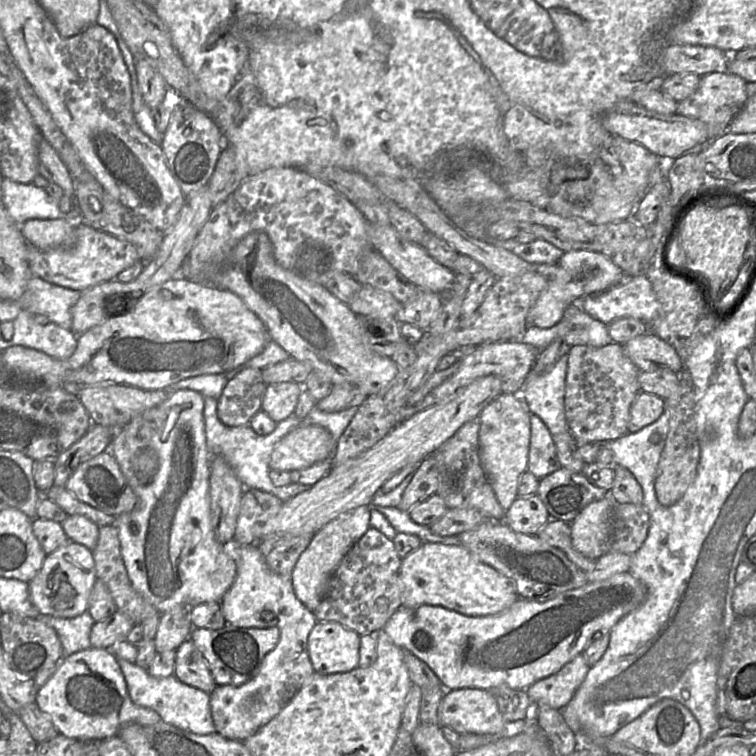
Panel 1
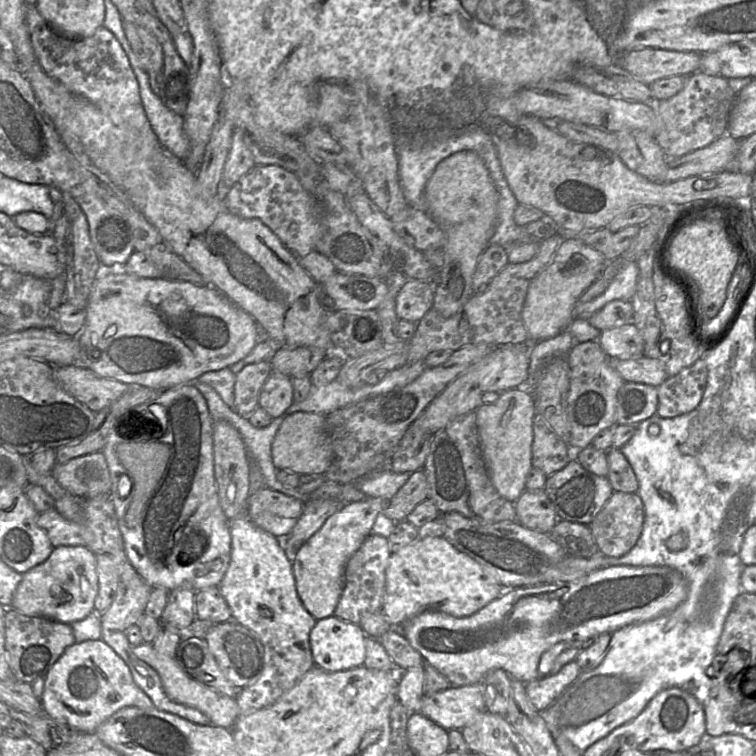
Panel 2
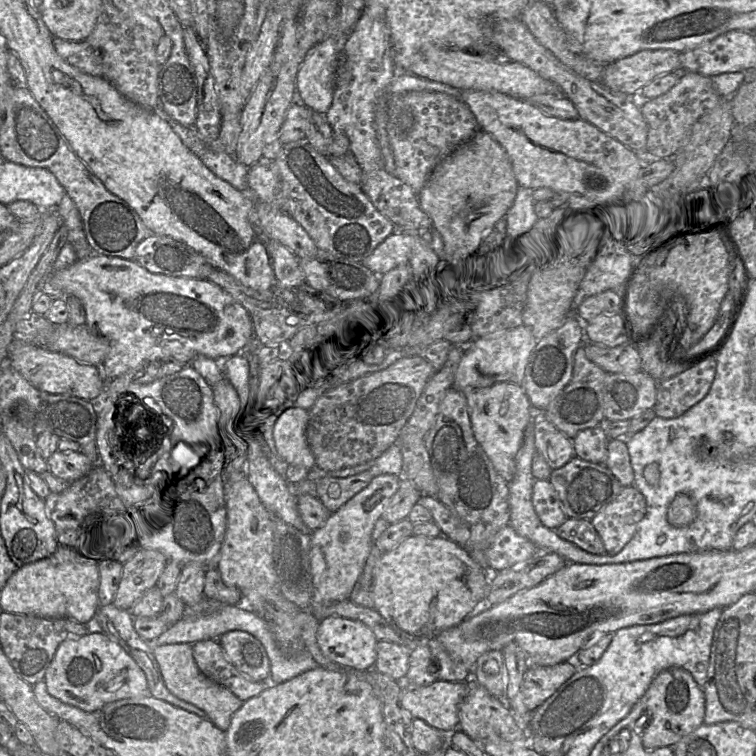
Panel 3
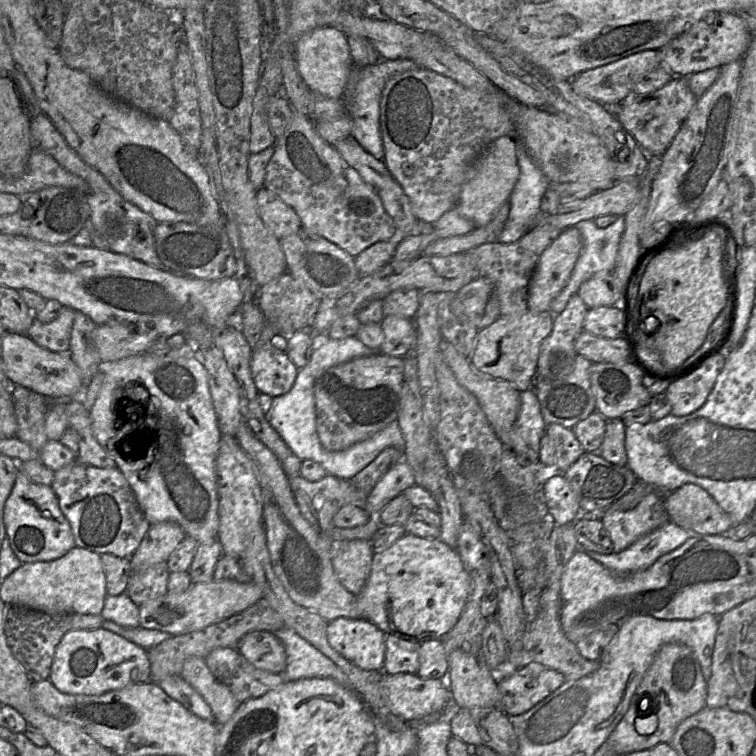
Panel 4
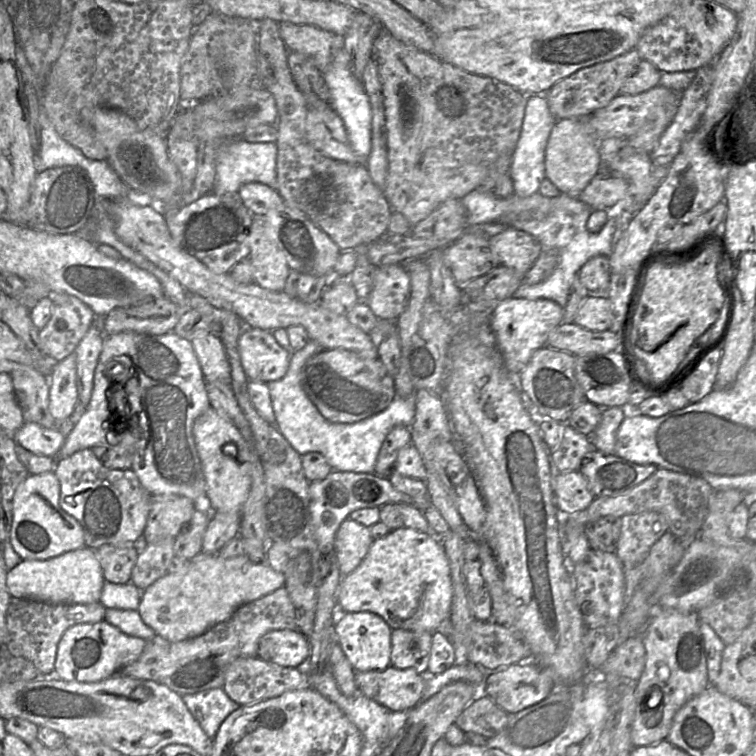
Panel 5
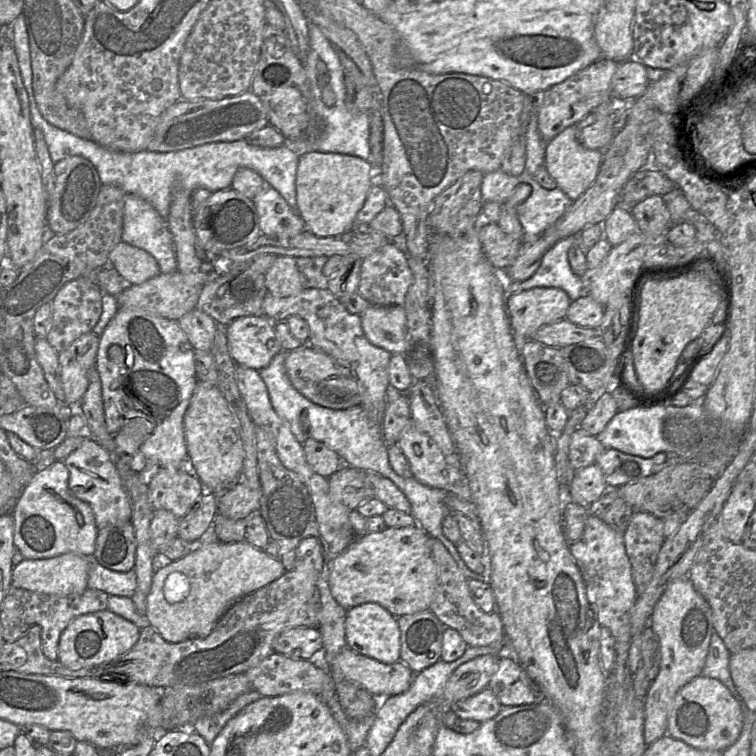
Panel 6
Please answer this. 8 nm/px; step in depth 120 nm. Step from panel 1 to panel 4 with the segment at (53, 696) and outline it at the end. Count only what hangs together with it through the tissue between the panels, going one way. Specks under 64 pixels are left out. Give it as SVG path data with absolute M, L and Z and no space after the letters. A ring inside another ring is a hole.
M103 629L68 631L56 647L48 678L57 690L70 695L102 695L150 681L147 650Z

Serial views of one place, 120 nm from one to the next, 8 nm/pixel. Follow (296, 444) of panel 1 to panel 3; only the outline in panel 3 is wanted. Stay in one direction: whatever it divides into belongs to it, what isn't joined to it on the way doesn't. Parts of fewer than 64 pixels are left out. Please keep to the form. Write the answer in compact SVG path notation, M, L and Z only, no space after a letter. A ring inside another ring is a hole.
M289 408L278 418L273 432L277 454L289 465L318 467L307 440L311 408Z

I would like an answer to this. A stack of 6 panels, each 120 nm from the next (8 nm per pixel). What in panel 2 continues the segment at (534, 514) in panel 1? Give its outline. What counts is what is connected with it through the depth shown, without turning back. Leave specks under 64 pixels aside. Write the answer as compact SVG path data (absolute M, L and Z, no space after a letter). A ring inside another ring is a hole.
M543 489L525 490L514 504L516 521L529 529L548 534L559 521L556 510Z

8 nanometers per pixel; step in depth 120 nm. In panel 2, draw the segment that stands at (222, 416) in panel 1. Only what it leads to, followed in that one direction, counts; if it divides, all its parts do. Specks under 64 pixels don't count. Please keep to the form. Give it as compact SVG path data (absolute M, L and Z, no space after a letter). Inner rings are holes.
M260 361L247 364L236 373L233 409L240 416L249 417L259 405L261 388L271 371L270 361Z

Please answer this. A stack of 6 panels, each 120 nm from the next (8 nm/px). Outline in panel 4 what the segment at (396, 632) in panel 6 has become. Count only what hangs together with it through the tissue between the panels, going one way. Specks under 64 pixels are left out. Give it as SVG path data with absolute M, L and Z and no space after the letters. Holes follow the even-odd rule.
M339 617L328 622L327 640L345 659L364 670L382 671L386 633L364 618Z

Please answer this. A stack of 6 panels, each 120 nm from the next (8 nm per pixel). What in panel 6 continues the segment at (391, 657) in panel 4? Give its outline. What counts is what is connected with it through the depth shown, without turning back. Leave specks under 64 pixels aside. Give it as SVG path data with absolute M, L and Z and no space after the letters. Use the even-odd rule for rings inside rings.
M428 609L397 618L400 630L400 661L413 673L435 664L441 656L445 625Z

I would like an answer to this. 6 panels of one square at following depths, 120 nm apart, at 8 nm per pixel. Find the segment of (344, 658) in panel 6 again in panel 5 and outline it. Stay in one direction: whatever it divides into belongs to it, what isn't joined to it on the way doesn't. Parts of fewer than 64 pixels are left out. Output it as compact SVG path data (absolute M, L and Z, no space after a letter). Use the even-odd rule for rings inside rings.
M390 665L385 670L356 671L355 681L360 693L397 712L412 710L421 702L426 675Z

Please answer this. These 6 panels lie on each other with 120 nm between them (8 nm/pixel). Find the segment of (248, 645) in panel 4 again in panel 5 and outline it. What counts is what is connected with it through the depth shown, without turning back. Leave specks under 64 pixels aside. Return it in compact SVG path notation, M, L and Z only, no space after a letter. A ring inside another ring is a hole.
M296 630L270 631L259 641L257 658L282 667L296 668L307 662L310 645L306 636Z

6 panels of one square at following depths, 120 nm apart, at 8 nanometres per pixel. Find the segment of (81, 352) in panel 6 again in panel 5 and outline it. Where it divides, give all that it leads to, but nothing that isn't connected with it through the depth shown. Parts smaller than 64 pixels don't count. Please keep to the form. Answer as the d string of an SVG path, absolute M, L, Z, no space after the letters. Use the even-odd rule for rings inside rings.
M72 352L55 364L51 375L49 411L57 421L70 417L79 401L76 376L76 355Z

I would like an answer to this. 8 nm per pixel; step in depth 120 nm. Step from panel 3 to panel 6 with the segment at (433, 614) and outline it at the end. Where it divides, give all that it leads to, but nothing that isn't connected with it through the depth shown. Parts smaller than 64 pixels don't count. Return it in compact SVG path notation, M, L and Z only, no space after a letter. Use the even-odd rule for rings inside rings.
M419 526L386 528L355 538L348 548L330 557L329 588L334 600L346 610L364 603L376 603L396 618L428 610L437 585L437 567L431 555L430 536Z

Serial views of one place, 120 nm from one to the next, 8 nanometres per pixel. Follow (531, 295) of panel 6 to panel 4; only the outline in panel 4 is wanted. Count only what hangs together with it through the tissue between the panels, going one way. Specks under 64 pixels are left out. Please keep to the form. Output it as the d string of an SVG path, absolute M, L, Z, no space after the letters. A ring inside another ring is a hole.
M526 312L516 316L500 316L489 326L478 331L473 351L469 357L479 371L494 378L510 382L519 392L532 387L542 342L550 335L554 314Z

